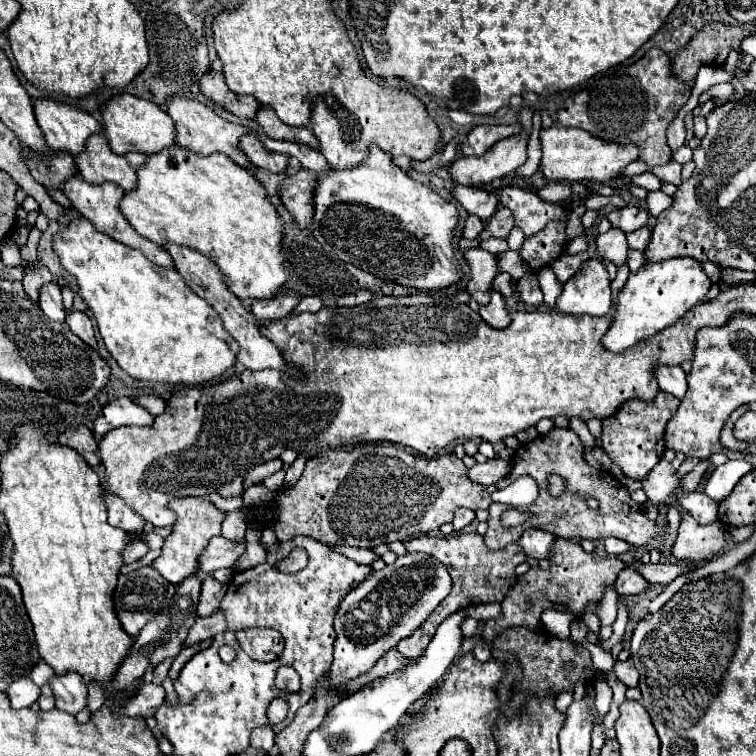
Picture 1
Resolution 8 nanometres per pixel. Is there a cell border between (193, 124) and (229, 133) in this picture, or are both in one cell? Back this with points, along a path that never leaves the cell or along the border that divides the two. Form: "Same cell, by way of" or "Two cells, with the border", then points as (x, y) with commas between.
Same cell, by way of (212, 134)

